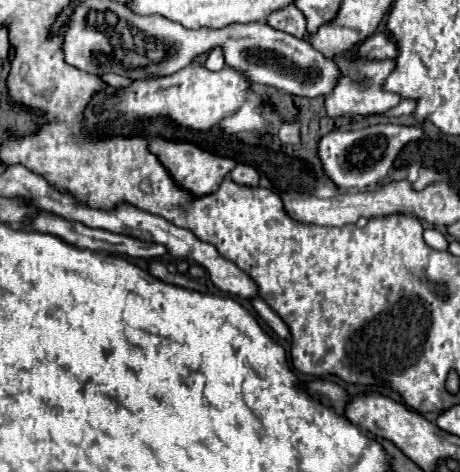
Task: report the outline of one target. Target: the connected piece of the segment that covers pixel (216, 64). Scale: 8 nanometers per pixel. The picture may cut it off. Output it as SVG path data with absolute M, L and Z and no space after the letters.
M218 46L218 48L214 48L212 52L210 52L210 56L208 56L208 60L204 62L206 66L208 66L208 70L222 70L224 66L226 66L226 62L224 62L224 52L222 52L222 48Z

